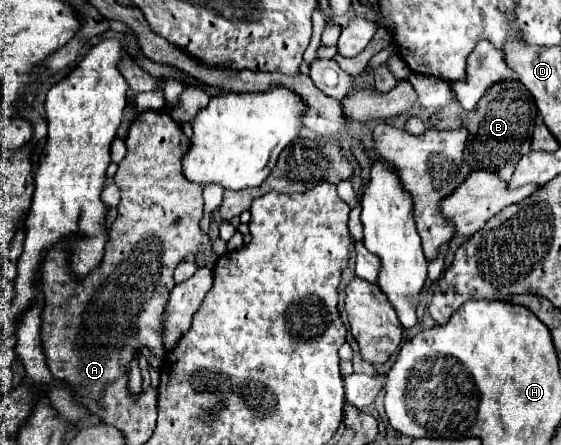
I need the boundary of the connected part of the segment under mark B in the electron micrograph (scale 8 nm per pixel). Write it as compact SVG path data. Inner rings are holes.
M506 80L494 84L478 106L472 112L466 112L458 102L452 102L438 110L432 120L436 128L466 128L470 132L466 148L464 148L464 162L472 170L490 170L496 172L500 166L506 162L516 162L522 154L530 152L530 134L536 118L536 104L528 90L516 82L516 80Z

